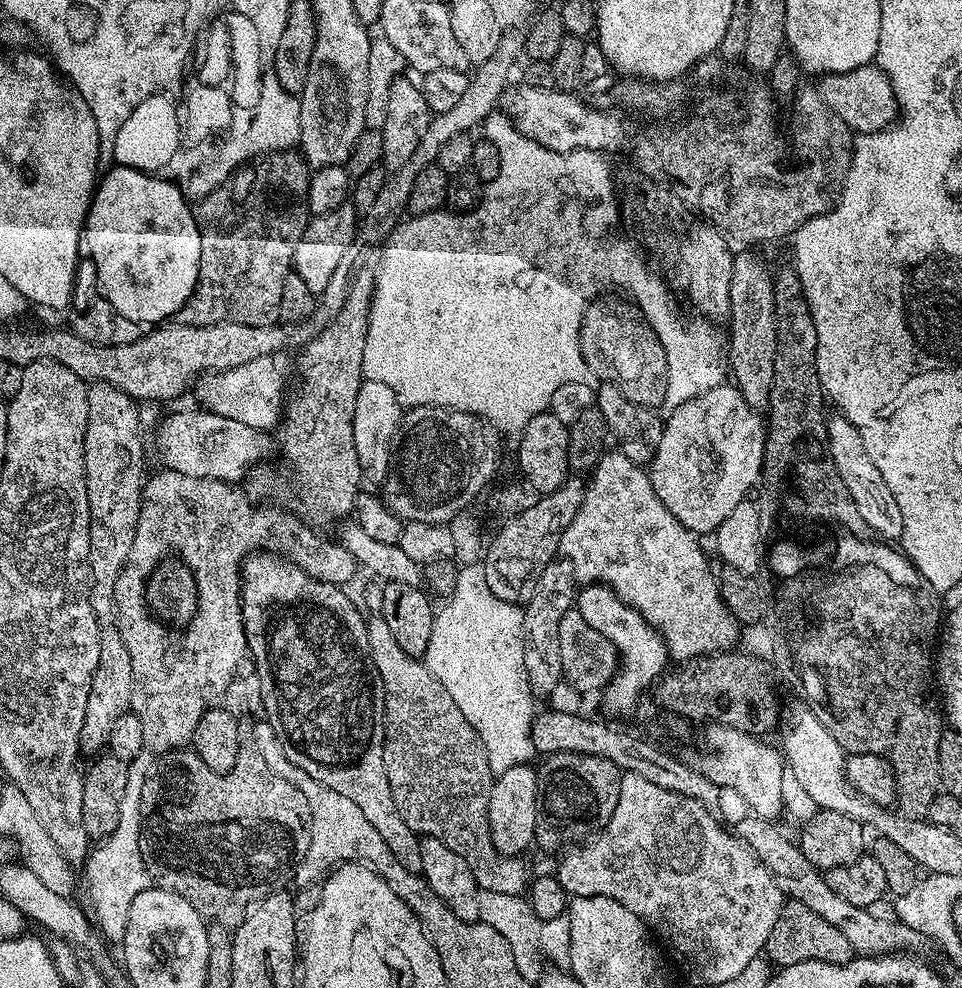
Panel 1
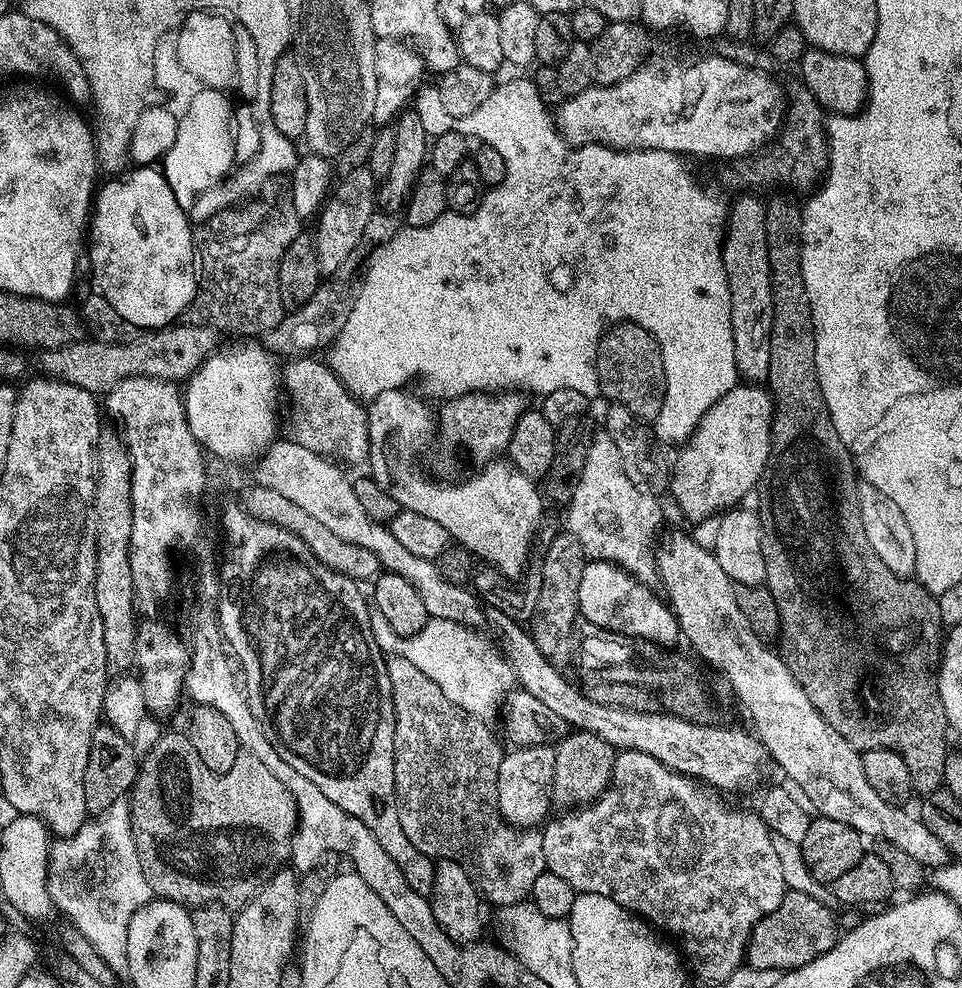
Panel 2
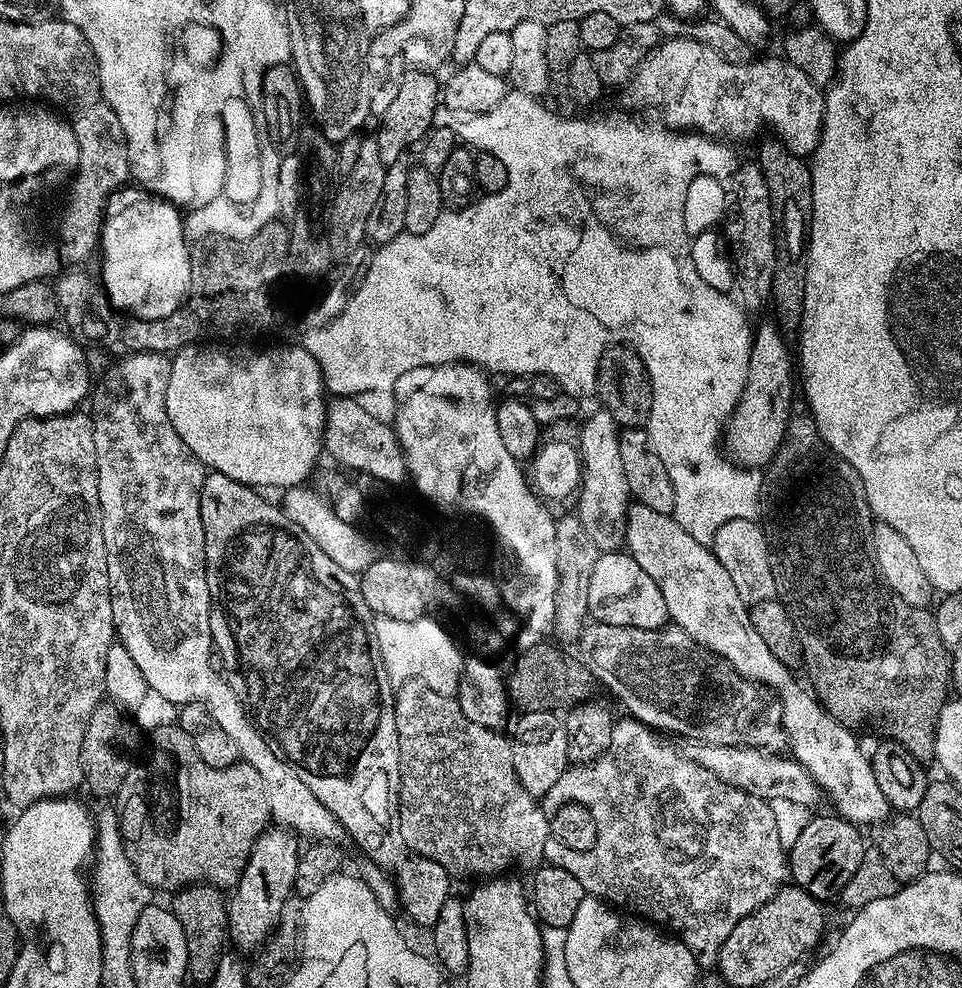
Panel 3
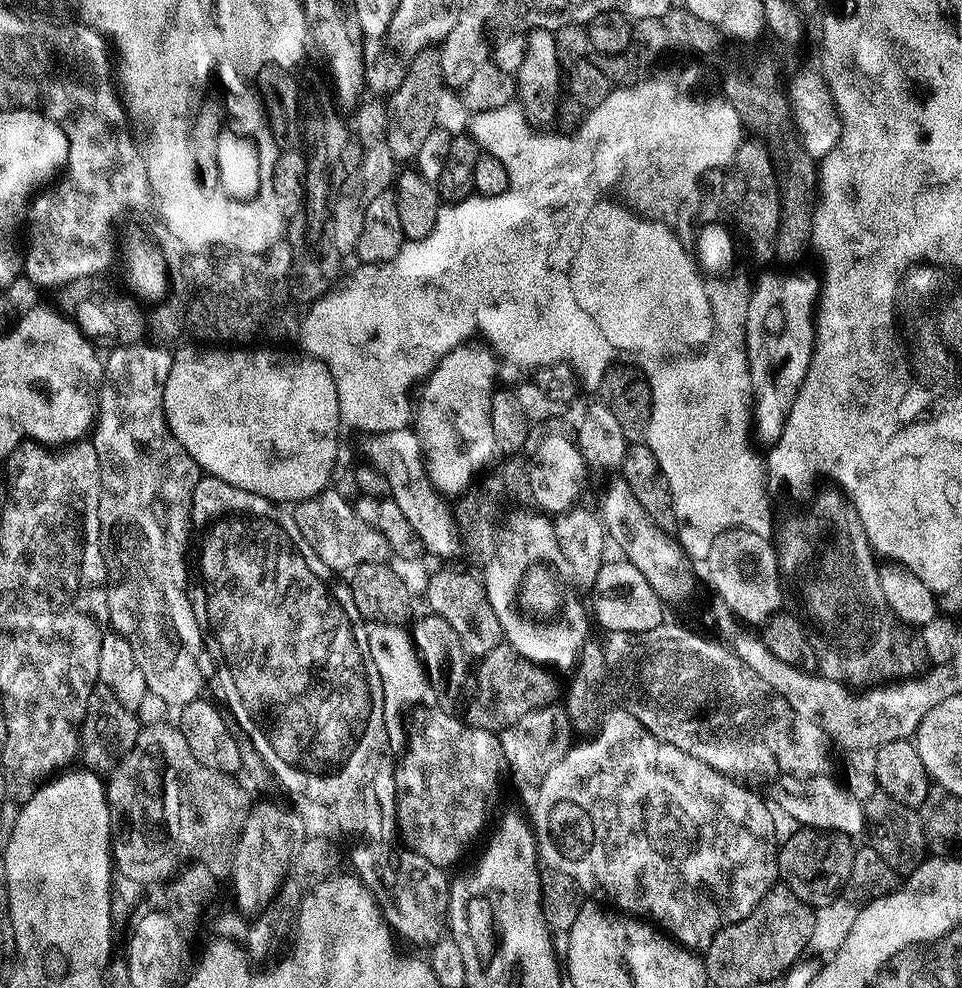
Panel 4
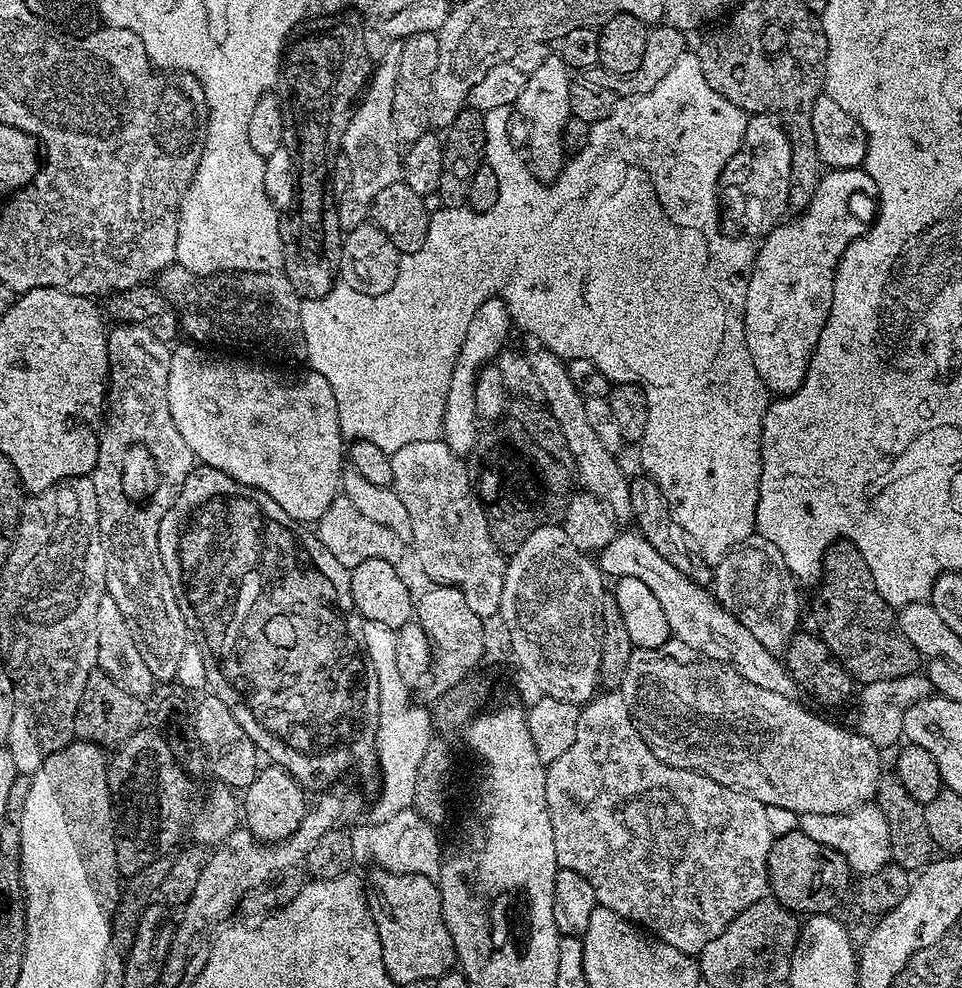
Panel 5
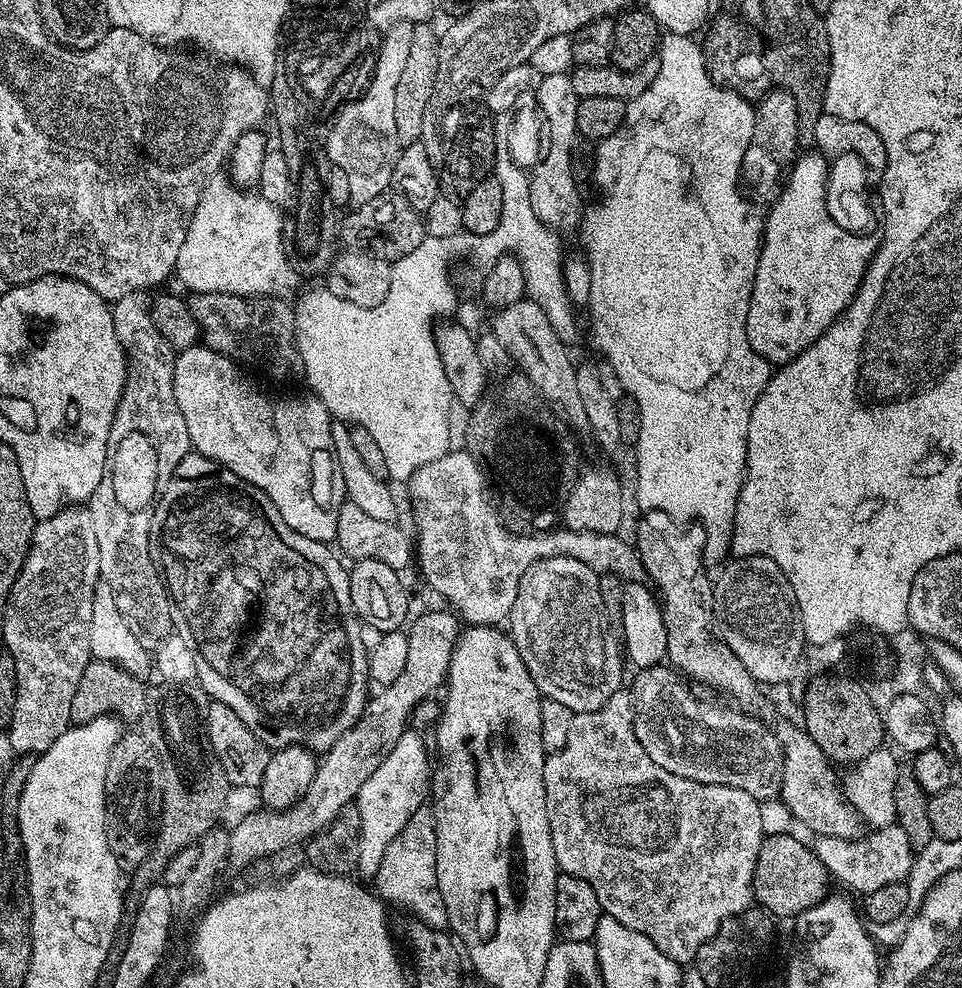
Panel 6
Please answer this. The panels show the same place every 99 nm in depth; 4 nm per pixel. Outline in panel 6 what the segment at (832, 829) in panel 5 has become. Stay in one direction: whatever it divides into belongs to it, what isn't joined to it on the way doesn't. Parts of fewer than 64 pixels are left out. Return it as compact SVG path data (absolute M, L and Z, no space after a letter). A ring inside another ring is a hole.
M895 823L889 828L877 828L869 833L868 837L865 835L854 840L833 836L815 837L814 851L822 866L826 866L829 877L835 883L837 880L838 883L845 884L849 893L867 894L881 886L903 884L910 874L914 849L906 838L906 830L902 830L900 825Z

